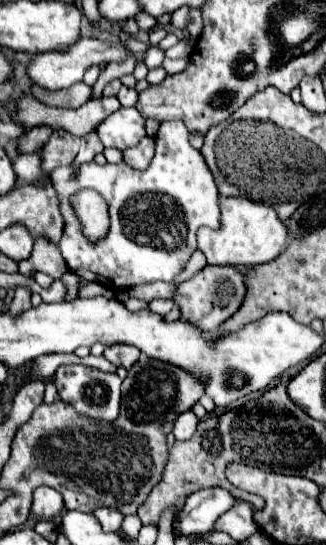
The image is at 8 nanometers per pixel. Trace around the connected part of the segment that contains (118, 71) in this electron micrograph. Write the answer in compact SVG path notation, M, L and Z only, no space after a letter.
M126 58L126 62L122 62L122 64L108 64L108 66L100 72L98 82L94 84L92 98L100 98L104 86L106 86L110 80L114 80L114 78L122 78L124 74L132 74L134 66L136 66L136 64L134 64L134 60L130 60L130 58Z

